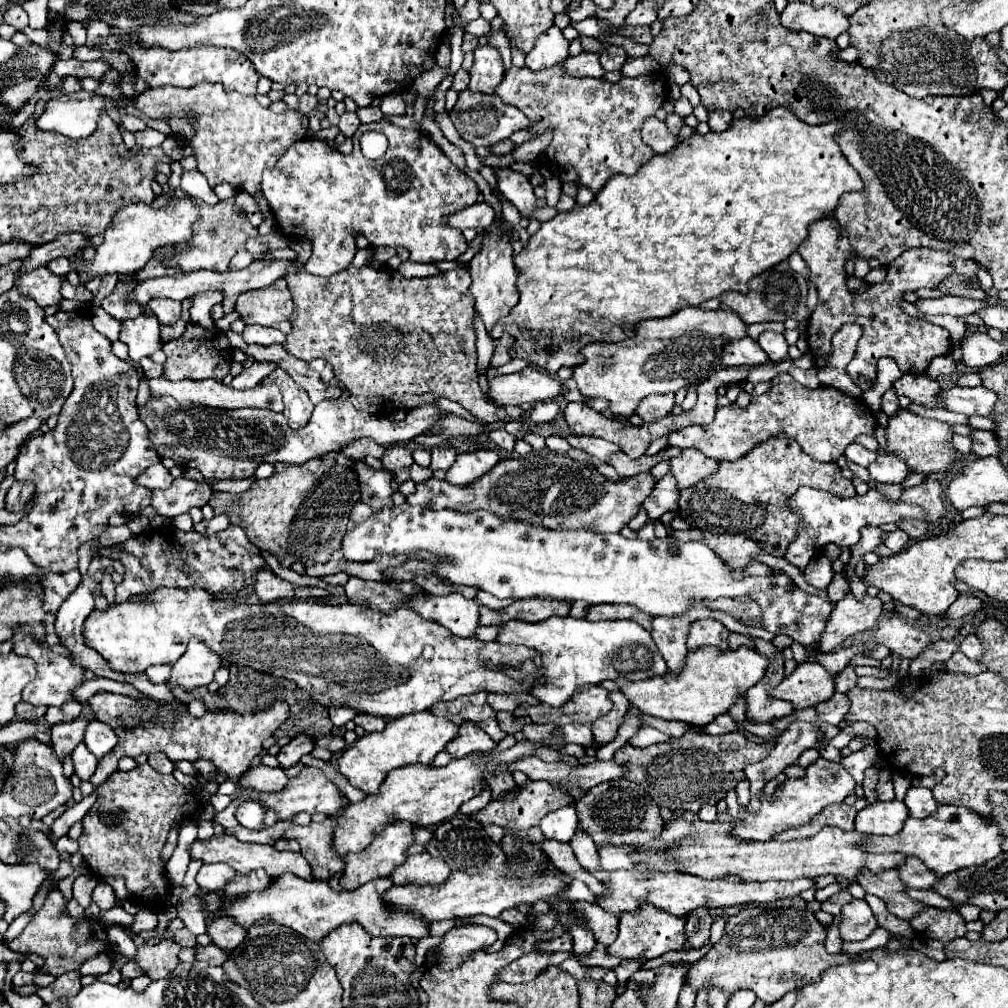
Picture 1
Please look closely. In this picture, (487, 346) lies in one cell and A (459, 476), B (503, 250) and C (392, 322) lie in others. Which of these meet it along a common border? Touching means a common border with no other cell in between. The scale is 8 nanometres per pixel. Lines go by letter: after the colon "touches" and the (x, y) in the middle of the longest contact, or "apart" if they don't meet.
A: apart
B: touches (482, 323)
C: touches (475, 344)

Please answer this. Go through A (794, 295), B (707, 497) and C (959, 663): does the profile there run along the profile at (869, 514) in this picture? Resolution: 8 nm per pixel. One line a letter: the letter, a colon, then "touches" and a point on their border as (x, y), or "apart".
A: apart
B: touches (801, 516)
C: apart

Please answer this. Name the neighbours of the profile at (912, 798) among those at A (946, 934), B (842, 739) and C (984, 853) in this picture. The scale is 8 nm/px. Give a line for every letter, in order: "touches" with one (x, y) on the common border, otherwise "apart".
A: apart
B: apart
C: touches (924, 817)

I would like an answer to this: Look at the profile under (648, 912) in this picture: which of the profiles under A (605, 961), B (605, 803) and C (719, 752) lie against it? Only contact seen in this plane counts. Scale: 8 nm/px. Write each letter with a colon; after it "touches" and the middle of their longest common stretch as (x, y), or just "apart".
A: touches (613, 954)
B: apart
C: apart

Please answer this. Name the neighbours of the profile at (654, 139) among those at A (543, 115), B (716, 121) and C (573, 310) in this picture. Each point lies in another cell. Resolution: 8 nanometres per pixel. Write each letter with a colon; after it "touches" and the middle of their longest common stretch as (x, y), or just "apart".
A: touches (641, 135)
B: apart
C: touches (668, 151)

